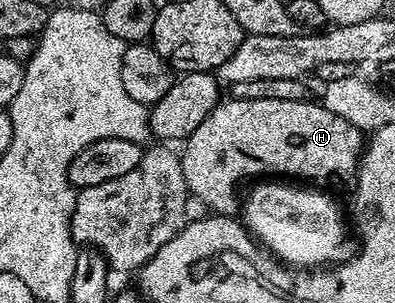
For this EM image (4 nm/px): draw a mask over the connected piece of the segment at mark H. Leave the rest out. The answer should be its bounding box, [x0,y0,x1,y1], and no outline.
[181,98,365,217]

